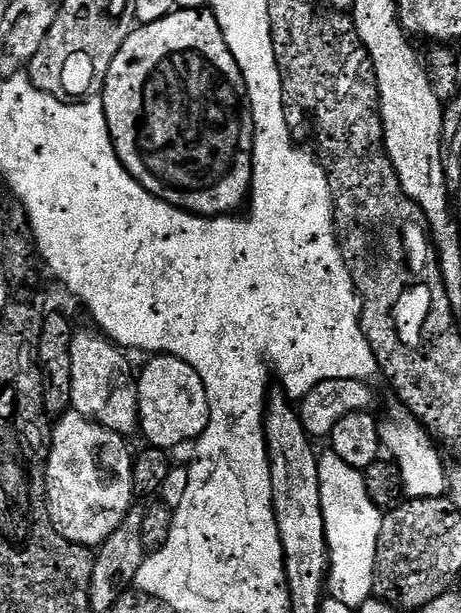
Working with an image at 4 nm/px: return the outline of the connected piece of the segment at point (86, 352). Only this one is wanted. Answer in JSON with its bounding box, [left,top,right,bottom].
[72,330,139,437]

